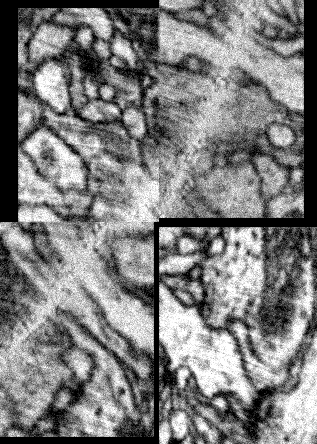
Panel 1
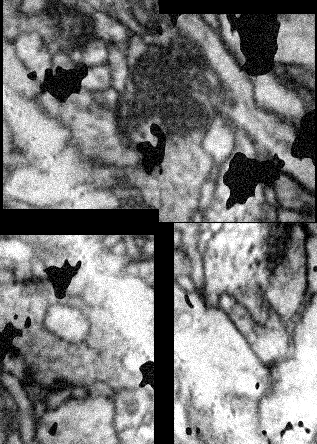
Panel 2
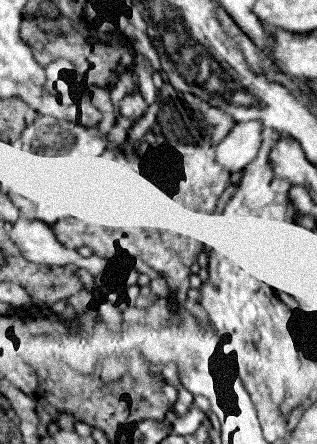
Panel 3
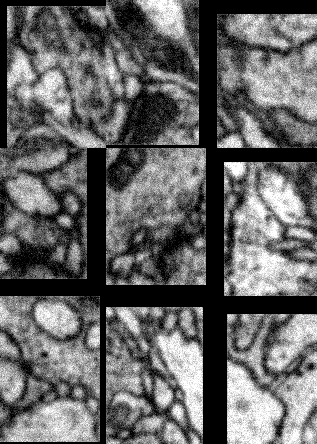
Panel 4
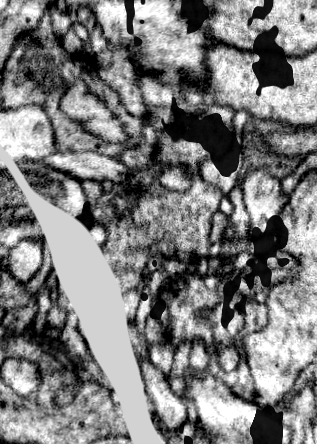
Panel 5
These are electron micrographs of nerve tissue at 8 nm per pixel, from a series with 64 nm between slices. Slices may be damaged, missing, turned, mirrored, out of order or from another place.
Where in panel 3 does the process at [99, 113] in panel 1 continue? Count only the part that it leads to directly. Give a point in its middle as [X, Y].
[133, 106]

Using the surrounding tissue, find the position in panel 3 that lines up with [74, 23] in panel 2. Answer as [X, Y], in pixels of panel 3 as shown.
[111, 52]

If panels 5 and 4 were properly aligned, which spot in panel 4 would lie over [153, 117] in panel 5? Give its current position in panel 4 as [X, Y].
[132, 92]

